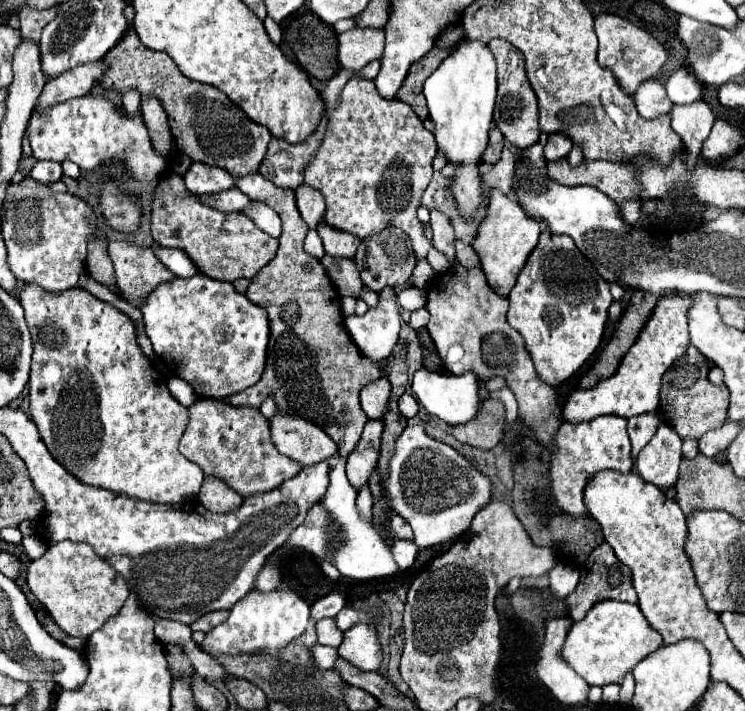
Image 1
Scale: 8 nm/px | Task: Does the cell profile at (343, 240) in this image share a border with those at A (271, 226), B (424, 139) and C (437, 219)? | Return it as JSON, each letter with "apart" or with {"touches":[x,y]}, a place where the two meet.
{"A":"apart","B":{"touches":[341,230]},"C":"apart"}

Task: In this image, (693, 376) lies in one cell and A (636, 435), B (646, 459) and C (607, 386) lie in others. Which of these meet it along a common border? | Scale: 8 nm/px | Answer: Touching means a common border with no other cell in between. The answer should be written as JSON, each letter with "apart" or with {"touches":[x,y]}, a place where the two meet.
{"A":{"touches":[661,416]},"B":{"touches":[674,430]},"C":{"touches":[665,374]}}

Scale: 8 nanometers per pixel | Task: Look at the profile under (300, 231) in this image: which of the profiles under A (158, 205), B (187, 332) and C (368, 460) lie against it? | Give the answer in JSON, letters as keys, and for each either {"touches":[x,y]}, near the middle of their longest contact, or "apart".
{"A":{"touches":[269,260]},"B":{"touches":[266,347]},"C":{"touches":[359,438]}}

